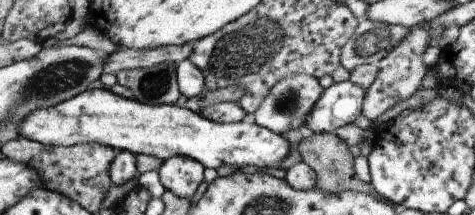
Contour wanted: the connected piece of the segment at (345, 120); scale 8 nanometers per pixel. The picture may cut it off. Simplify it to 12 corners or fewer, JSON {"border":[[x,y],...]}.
{"border":[[335,82],[305,131],[335,133],[363,114],[367,90]]}

